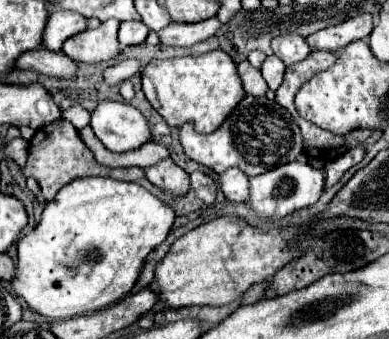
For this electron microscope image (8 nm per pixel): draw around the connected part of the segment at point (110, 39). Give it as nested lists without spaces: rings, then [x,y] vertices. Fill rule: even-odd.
[[[108,19],[104,21],[98,29],[86,29],[80,35],[74,35],[68,39],[62,47],[62,51],[72,59],[72,61],[84,61],[84,63],[102,63],[116,59],[120,55],[120,45],[118,45],[118,27],[120,21]]]

